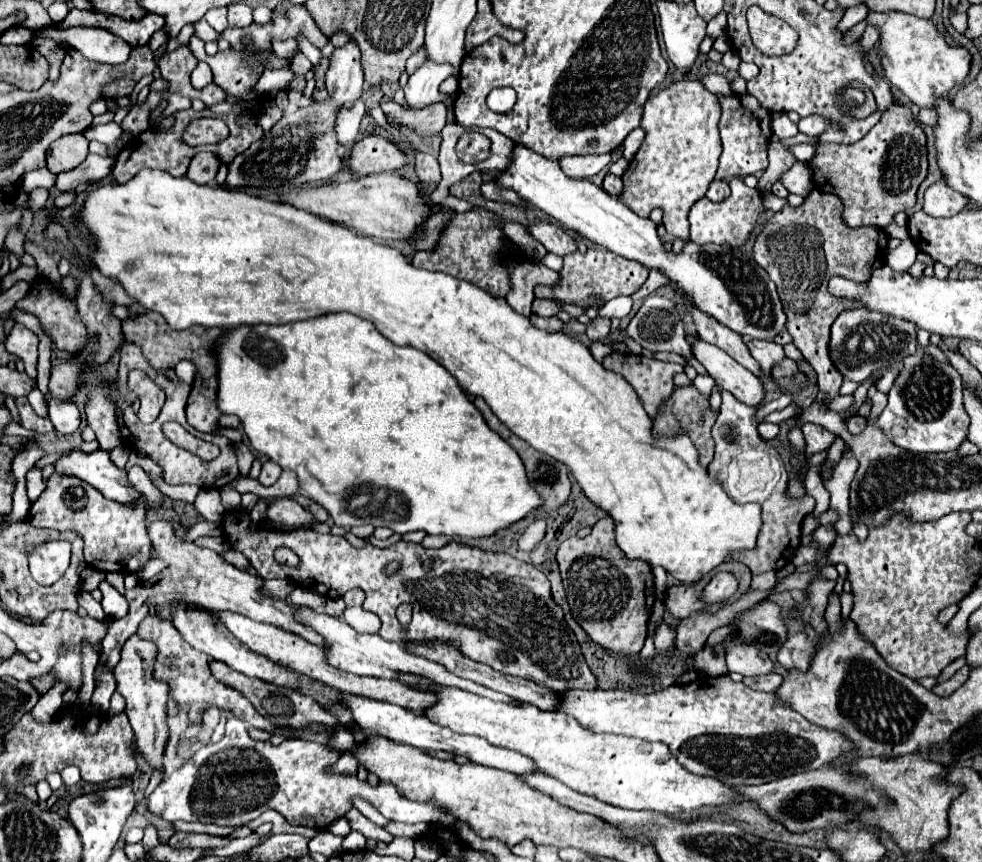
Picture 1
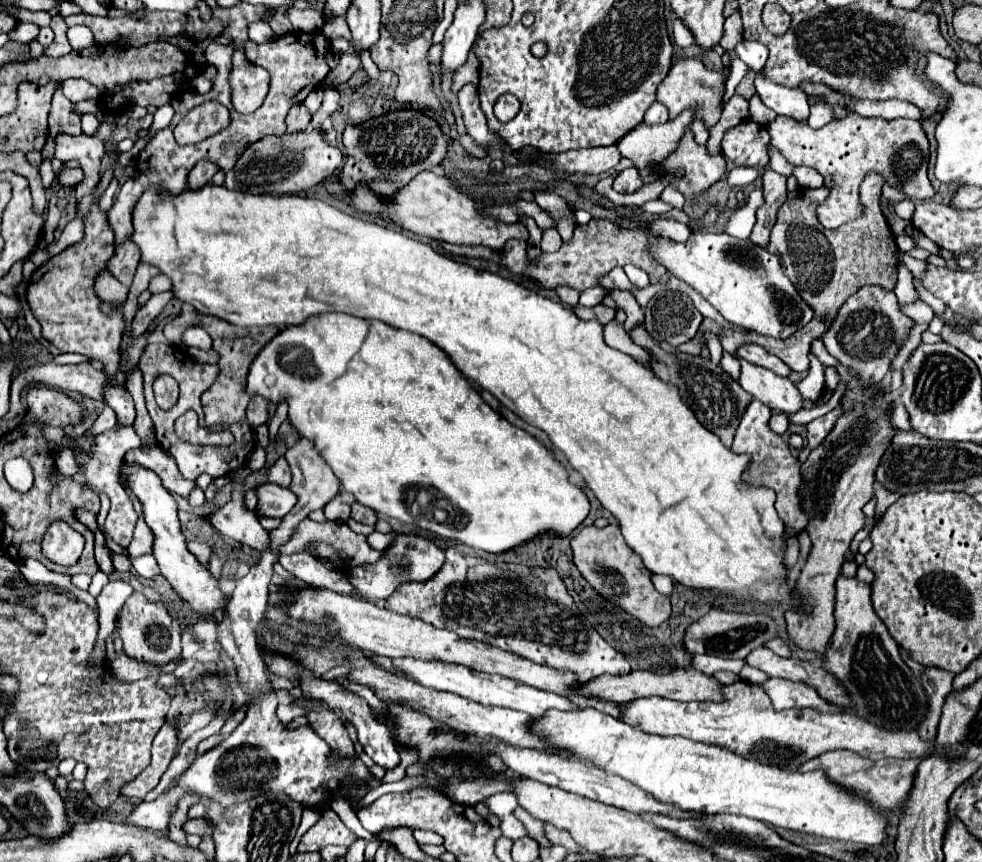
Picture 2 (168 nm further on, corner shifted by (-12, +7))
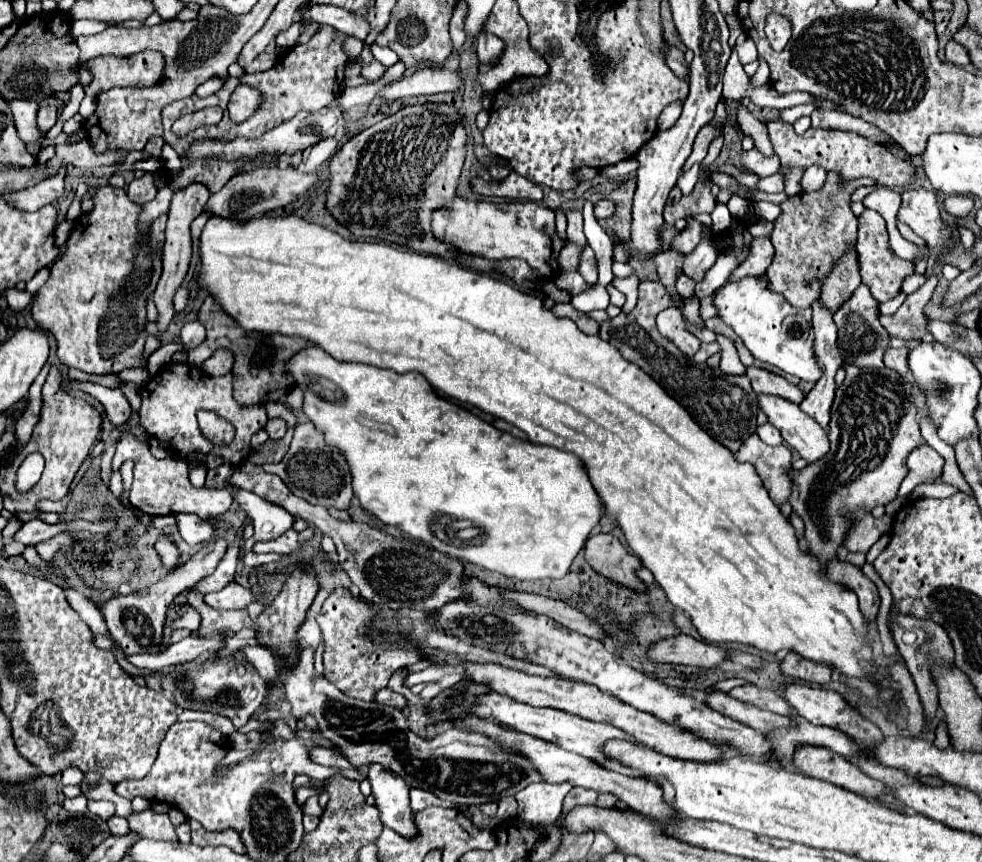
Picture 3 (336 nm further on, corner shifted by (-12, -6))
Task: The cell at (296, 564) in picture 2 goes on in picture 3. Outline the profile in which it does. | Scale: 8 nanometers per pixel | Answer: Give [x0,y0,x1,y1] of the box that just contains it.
[176,513,212,545]

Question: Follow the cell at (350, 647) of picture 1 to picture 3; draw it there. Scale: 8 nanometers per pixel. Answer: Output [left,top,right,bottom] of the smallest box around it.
[478,693,642,779]

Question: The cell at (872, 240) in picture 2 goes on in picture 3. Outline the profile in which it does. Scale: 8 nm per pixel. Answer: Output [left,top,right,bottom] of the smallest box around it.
[766,173,876,307]

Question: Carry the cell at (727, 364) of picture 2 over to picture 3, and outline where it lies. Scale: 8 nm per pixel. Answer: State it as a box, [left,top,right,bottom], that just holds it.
[716,334,746,375]

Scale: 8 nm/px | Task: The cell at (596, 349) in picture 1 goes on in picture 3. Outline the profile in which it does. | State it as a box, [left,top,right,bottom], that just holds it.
[610,275,640,313]

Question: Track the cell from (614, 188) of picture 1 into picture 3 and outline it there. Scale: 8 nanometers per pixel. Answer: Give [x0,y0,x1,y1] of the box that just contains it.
[594,199,614,219]

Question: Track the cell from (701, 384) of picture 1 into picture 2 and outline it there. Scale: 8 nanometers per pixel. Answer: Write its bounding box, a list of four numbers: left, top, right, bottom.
[706,332,724,364]

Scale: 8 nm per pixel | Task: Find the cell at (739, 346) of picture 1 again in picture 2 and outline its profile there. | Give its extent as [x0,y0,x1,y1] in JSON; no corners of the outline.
[738,344,790,376]

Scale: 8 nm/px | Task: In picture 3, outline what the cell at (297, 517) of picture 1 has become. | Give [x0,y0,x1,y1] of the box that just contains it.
[232,489,294,557]

